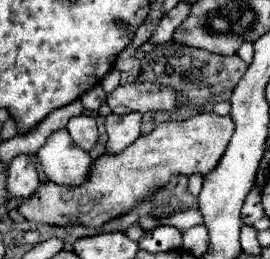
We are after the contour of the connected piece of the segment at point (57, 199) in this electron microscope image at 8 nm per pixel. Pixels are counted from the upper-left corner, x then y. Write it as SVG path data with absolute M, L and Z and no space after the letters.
M214 112L198 114L198 116L192 116L188 120L180 120L180 122L162 122L152 132L142 134L134 144L130 144L122 152L118 152L118 154L104 152L98 158L94 158L84 184L80 184L80 186L60 186L60 184L54 184L54 182L42 182L30 198L20 198L18 200L20 202L18 212L30 222L44 222L44 224L54 224L54 226L80 224L80 226L86 226L86 228L100 228L106 222L112 222L112 220L128 214L132 208L136 208L144 200L148 200L152 194L160 192L170 182L172 176L178 176L178 174L190 176L194 172L206 176L218 164L220 156L224 154L230 138L232 138L232 132L234 132L232 118L230 116L218 116Z

